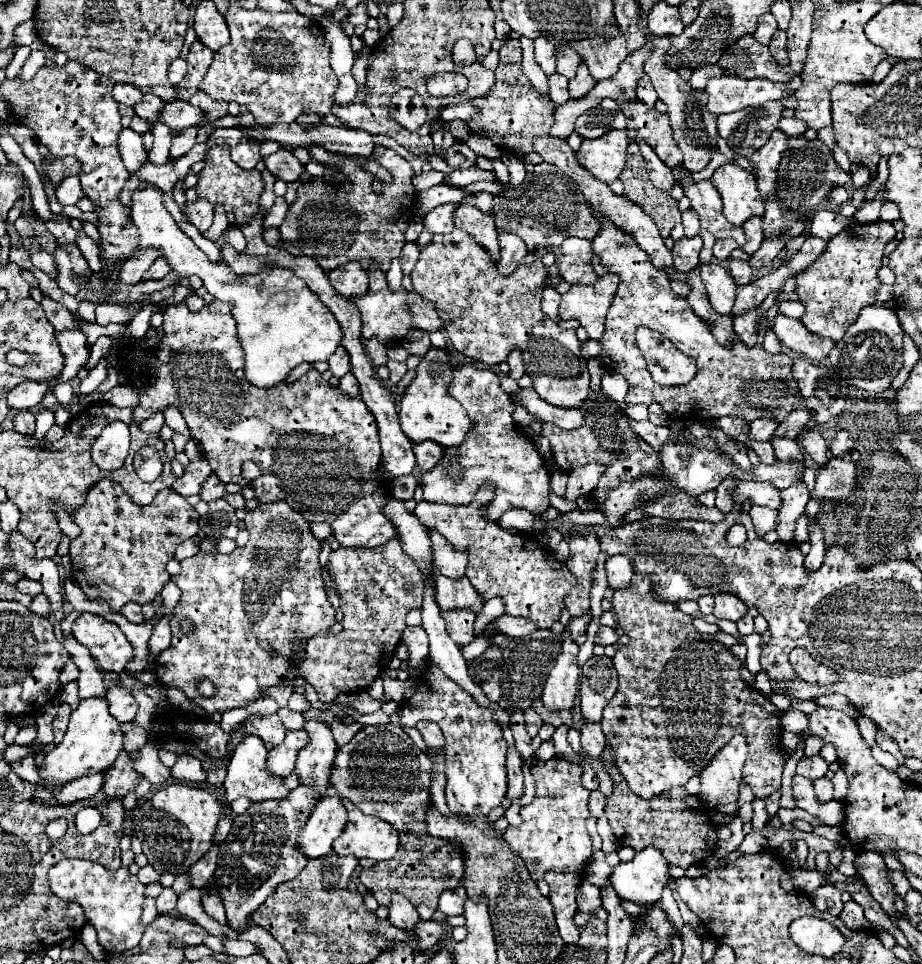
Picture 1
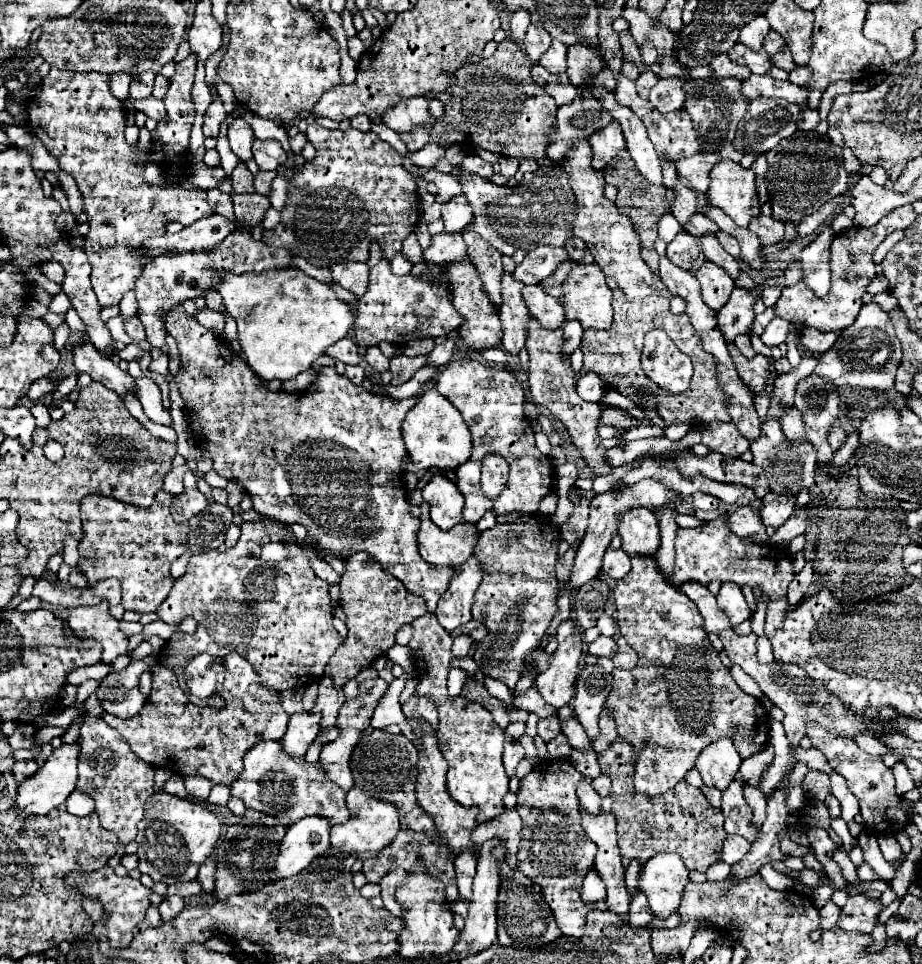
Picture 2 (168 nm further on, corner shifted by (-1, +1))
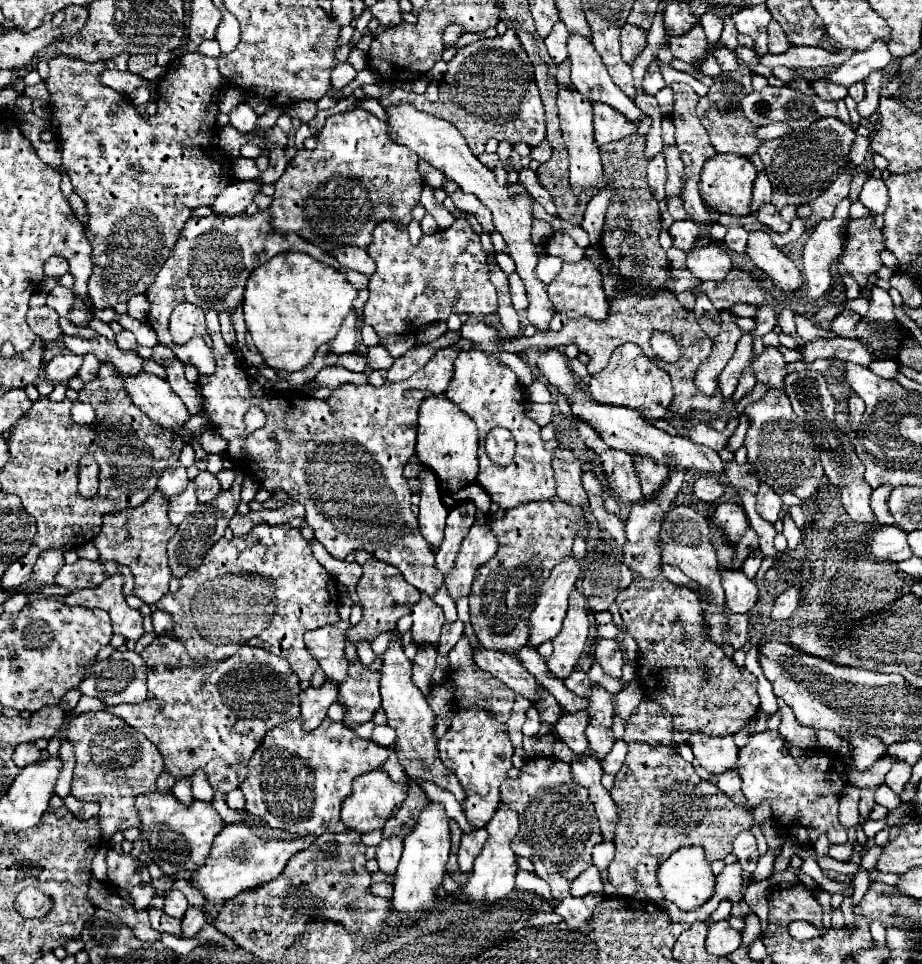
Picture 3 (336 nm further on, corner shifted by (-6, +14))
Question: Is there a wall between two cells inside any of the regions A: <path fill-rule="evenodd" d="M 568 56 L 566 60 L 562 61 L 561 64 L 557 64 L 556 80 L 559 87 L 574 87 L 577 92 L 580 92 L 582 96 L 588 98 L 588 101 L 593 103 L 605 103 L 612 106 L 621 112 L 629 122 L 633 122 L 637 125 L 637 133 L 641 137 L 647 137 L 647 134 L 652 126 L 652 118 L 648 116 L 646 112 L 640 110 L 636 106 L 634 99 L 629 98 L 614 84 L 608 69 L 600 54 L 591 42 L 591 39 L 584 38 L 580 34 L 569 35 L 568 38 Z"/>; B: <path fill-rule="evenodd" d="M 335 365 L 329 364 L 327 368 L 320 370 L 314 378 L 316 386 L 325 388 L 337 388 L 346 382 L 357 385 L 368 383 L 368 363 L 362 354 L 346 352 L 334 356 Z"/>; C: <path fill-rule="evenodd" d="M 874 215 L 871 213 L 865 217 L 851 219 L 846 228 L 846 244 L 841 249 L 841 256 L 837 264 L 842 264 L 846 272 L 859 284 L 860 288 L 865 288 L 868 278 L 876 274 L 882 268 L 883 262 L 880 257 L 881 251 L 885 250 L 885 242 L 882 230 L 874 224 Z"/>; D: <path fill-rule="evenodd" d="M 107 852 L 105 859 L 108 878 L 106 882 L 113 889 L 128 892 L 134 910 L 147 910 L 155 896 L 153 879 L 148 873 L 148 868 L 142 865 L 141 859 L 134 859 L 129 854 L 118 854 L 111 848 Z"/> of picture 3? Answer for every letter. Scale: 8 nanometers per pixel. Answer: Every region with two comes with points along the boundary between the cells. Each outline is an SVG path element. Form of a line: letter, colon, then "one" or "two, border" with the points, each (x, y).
A: two, border (569, 58), (570, 82), (573, 86)
B: two, border (335, 365), (341, 365), (354, 372), (365, 372)
C: one
D: one

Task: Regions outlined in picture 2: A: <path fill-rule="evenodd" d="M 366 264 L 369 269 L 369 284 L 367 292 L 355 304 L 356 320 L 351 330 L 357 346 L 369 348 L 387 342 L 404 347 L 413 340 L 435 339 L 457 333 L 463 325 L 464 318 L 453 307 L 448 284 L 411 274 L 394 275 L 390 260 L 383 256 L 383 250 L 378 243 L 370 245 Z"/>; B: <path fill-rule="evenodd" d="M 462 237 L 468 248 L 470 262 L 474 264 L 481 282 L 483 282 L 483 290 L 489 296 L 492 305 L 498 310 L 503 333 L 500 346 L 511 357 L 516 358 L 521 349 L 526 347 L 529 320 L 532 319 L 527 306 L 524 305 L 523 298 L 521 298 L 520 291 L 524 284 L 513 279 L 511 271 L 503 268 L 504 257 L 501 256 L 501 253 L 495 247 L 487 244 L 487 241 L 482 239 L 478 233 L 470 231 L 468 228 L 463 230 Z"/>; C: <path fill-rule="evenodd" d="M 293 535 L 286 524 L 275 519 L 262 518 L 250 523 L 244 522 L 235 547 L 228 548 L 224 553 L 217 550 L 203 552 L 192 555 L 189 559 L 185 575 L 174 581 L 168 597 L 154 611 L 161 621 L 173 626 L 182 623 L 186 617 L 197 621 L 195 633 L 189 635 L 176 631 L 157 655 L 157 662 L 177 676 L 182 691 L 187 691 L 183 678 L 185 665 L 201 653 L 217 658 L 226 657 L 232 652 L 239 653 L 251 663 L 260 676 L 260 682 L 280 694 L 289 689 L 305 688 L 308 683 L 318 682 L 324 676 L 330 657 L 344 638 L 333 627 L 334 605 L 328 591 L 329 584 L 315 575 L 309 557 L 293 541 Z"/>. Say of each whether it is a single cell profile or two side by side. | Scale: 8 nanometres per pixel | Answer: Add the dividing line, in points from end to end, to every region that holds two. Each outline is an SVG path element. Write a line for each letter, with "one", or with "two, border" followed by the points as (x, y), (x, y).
A: one
B: two, border (507, 271), (500, 281), (502, 302), (498, 310)
C: one

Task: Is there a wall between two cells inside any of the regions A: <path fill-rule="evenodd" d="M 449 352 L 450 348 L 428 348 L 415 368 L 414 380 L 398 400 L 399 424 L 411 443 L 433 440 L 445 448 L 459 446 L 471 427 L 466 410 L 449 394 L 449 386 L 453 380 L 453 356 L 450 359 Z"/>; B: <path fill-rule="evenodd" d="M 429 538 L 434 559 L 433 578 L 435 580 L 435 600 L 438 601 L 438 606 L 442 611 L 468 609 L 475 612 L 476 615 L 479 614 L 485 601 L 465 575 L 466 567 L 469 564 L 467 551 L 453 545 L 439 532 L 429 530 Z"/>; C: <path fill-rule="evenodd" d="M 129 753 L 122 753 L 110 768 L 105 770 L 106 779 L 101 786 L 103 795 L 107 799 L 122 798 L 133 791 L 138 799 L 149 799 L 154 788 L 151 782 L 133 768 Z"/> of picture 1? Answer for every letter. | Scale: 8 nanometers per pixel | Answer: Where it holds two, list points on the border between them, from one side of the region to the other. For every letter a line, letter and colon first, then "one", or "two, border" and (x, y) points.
A: one
B: two, border (435, 569), (450, 578), (464, 576)
C: one

